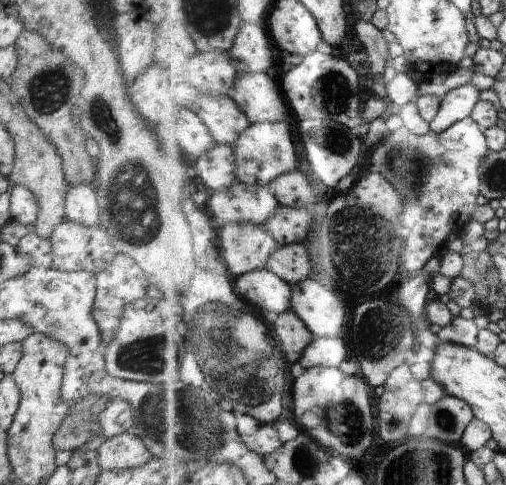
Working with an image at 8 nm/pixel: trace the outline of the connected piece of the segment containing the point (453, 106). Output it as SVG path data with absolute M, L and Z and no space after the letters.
M467 83L464 87L459 86L458 89L450 90L450 93L442 99L444 103L442 103L440 115L432 123L432 129L436 133L444 133L460 119L470 117L480 101L480 91L471 83Z

